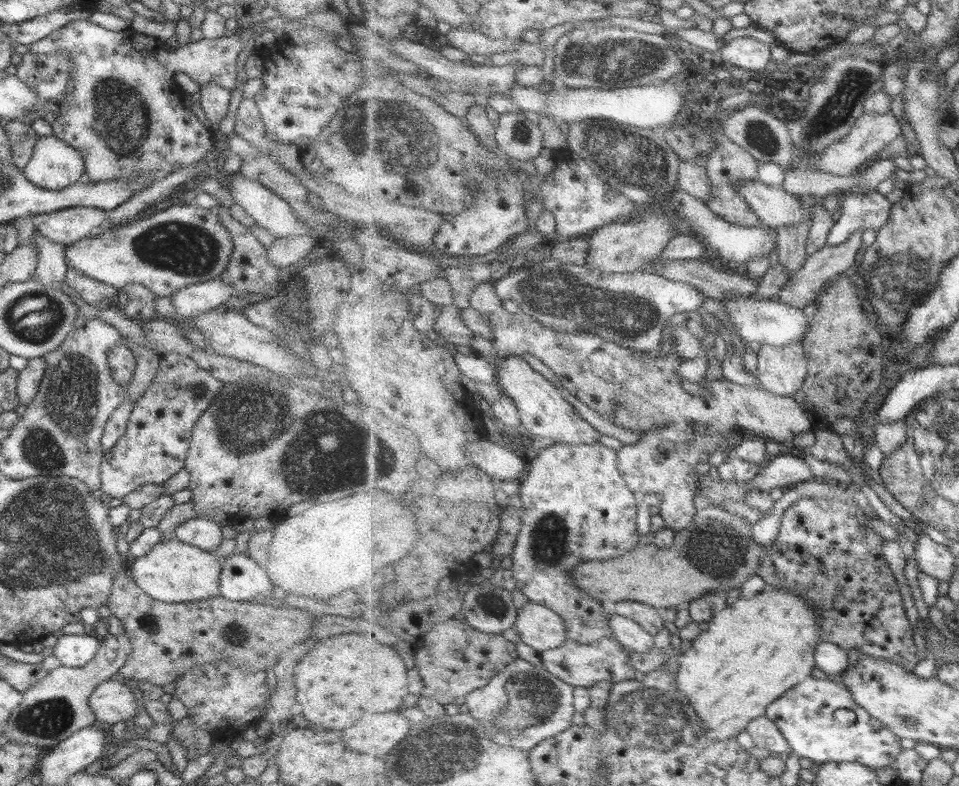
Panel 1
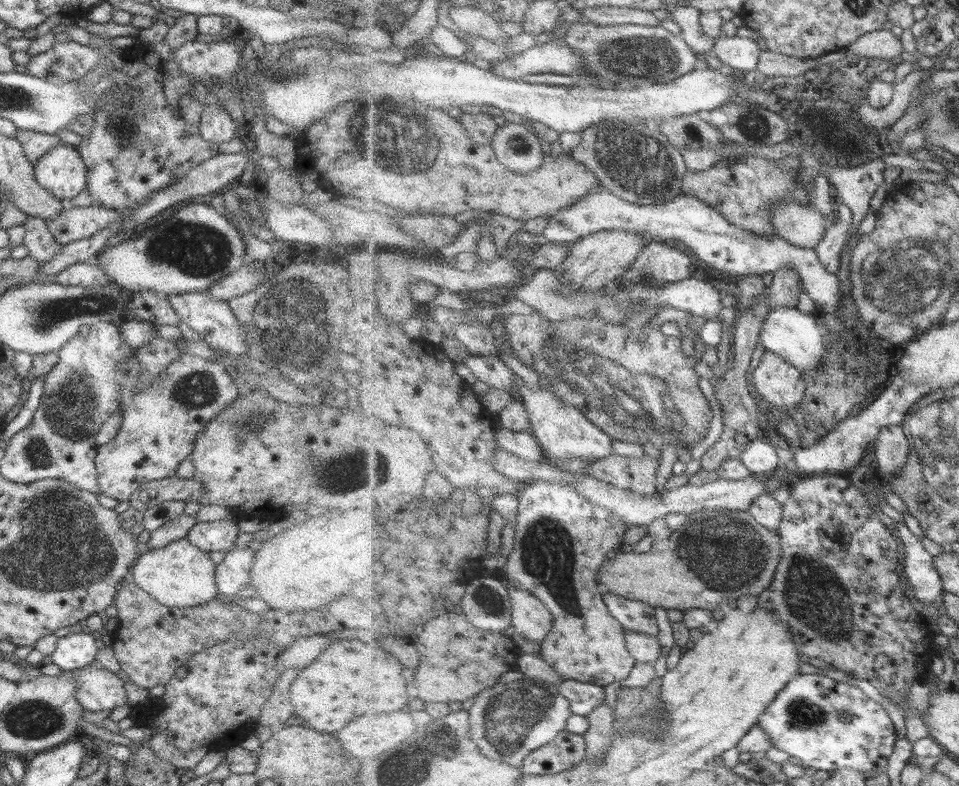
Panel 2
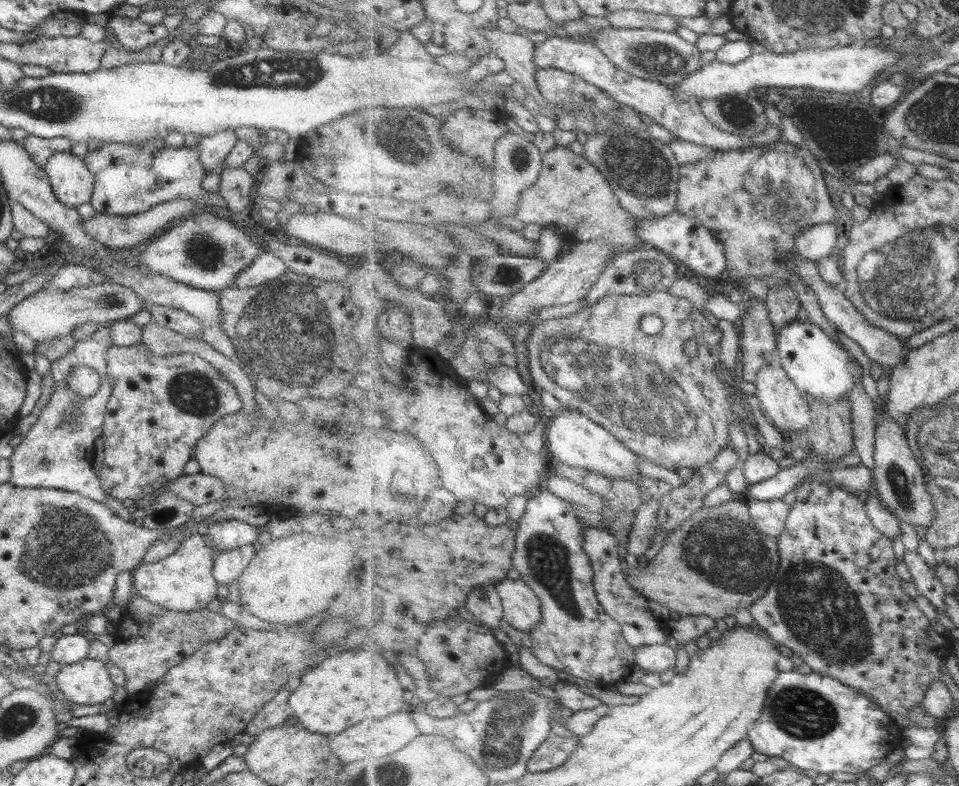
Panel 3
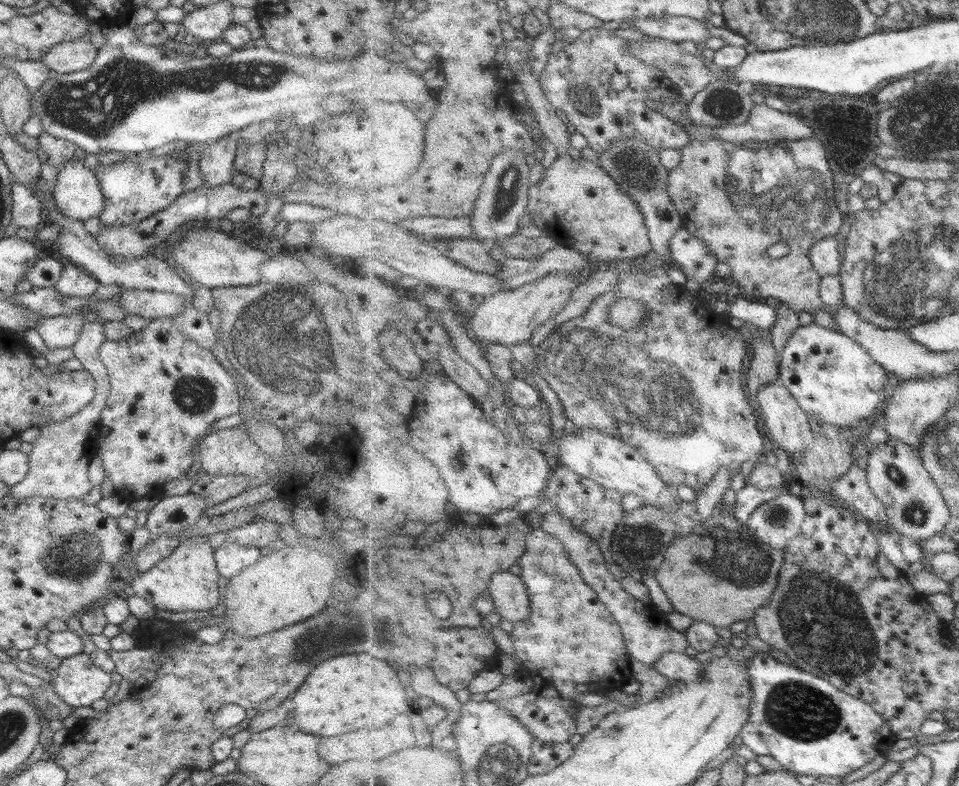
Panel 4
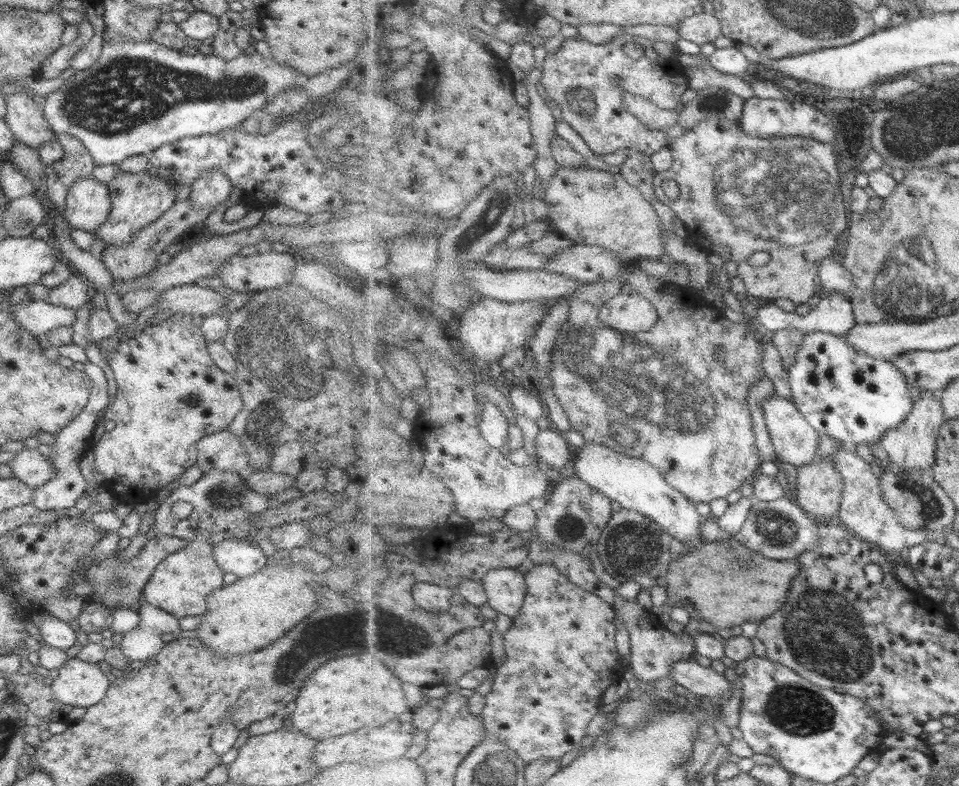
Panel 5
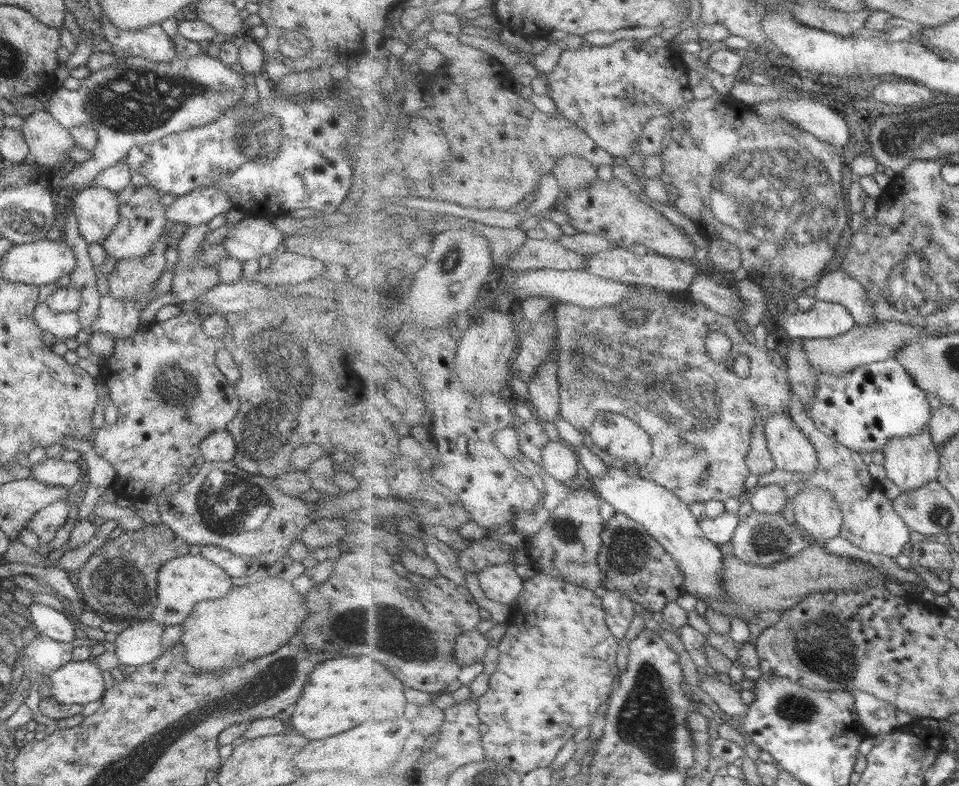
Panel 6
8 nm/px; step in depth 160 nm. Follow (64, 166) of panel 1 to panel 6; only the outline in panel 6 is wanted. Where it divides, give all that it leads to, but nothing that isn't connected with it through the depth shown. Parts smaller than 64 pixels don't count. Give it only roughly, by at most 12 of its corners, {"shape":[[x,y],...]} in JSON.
{"shape":[[83,187],[73,198],[80,236],[101,243],[120,222],[118,196]]}

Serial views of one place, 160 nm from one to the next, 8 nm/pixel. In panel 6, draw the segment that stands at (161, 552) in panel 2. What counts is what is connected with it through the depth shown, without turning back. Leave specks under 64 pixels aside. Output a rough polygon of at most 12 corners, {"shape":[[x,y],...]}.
{"shape":[[201,554],[170,559],[157,578],[153,621],[183,624],[201,600],[233,587]]}

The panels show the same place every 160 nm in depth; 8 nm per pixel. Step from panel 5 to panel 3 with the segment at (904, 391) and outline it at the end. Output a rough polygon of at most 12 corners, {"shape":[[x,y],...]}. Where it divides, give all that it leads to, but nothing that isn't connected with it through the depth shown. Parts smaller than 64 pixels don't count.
{"shape":[[820,326],[779,330],[780,364],[804,394],[832,402],[862,366]]}

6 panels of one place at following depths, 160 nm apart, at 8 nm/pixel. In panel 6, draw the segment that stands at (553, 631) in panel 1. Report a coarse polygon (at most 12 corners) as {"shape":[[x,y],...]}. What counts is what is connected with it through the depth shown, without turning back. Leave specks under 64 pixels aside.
{"shape":[[510,564],[478,574],[486,596],[514,604],[525,580]]}

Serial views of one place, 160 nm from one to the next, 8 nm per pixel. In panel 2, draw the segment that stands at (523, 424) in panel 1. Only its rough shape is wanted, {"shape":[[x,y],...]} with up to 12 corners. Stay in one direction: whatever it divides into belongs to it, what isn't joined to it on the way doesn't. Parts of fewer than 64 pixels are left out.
{"shape":[[516,380],[550,459],[594,462],[615,439],[556,391]]}

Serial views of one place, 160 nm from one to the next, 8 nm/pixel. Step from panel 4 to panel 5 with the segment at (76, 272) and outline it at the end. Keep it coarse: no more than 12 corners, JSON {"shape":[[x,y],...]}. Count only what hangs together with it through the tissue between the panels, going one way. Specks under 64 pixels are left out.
{"shape":[[73,273],[45,301],[77,311],[90,300],[90,283]]}

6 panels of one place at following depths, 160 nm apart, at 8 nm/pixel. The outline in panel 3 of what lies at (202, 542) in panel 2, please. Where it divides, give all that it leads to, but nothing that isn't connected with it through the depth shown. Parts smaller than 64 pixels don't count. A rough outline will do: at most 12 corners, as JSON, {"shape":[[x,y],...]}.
{"shape":[[227,520],[204,533],[226,551],[253,544],[261,526]]}

